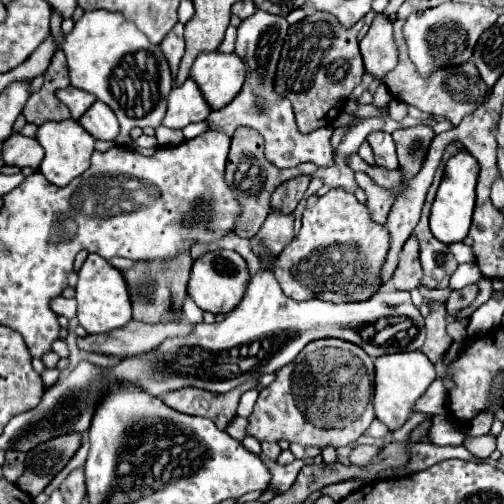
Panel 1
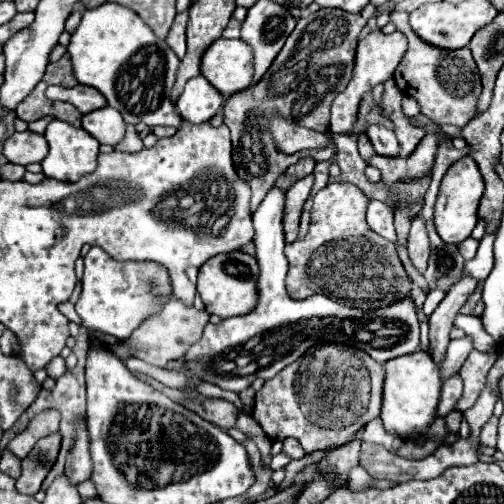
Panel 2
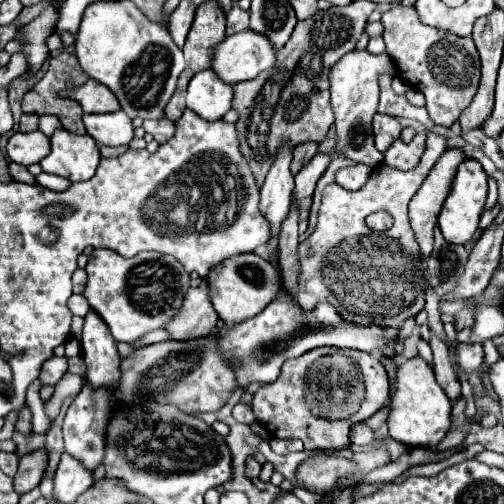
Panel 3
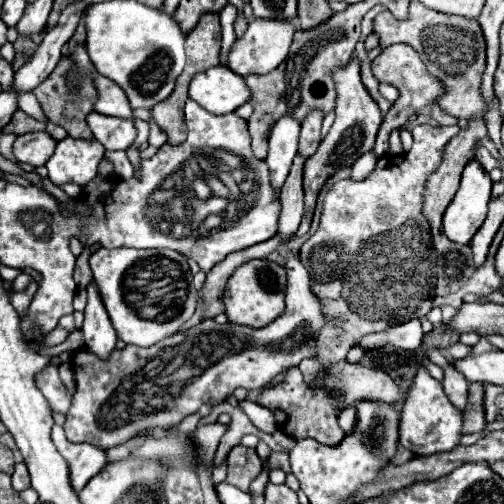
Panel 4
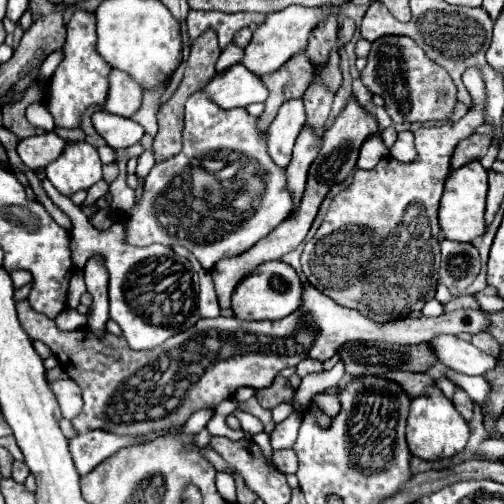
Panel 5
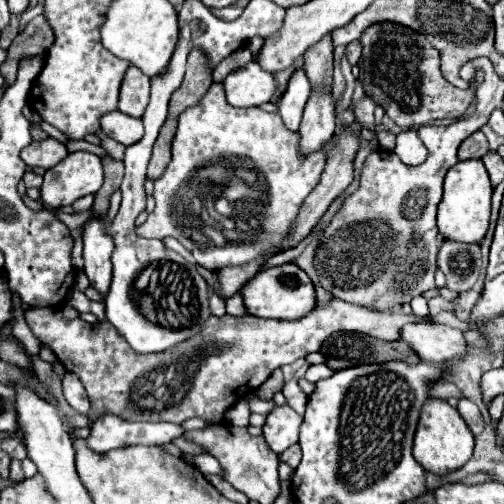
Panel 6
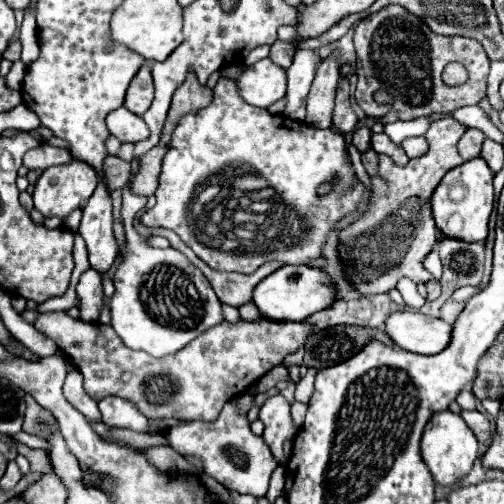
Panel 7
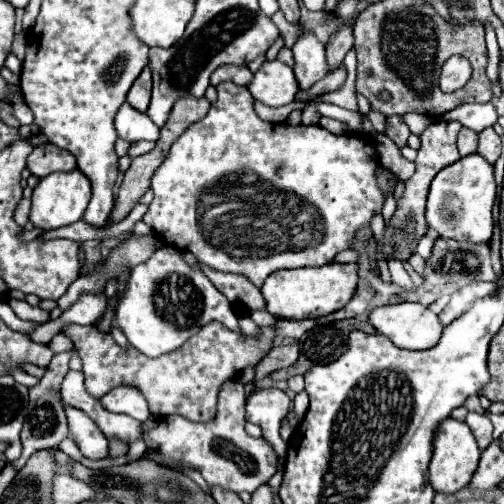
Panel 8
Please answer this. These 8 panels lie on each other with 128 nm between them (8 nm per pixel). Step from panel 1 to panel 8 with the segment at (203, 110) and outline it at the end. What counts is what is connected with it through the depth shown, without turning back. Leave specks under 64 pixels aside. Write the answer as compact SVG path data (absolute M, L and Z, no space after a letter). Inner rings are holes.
M280 60L264 62L258 72L254 72L252 82L248 84L254 100L266 106L284 106L294 102L296 96L296 78L292 76L292 68L280 64Z

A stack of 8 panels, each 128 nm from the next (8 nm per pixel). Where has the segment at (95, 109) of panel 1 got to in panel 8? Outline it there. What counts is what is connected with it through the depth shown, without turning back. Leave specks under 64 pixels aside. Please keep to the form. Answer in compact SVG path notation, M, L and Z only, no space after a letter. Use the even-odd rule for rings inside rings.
M124 102L120 110L116 112L114 126L116 126L118 136L128 142L138 142L138 140L156 142L158 140L156 124L152 124L152 120L144 112L134 110L128 102Z

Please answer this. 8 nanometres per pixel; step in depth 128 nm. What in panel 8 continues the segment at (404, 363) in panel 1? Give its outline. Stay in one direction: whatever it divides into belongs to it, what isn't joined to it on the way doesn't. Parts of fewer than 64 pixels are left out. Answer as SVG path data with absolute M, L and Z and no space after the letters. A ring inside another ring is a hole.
M446 418L436 428L434 440L432 440L432 460L430 460L430 468L428 468L430 484L434 486L436 492L444 492L444 494L452 494L452 492L468 486L472 480L472 474L478 468L478 458L480 458L480 448L476 444L468 424L454 420L454 418Z

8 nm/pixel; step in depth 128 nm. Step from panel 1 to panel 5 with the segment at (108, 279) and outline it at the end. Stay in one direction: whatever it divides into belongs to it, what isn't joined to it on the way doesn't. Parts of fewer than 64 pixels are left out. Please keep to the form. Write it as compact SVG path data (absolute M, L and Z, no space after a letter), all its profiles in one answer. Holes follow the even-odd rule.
M46 178L42 180L46 194L52 202L68 214L72 220L72 260L76 268L82 268L90 256L102 256L110 276L110 318L122 328L122 334L132 350L150 350L164 344L170 336L192 328L198 320L198 274L188 260L182 260L168 246L136 248L122 240L122 222L114 222L110 230L96 230L84 212L64 194L60 194Z

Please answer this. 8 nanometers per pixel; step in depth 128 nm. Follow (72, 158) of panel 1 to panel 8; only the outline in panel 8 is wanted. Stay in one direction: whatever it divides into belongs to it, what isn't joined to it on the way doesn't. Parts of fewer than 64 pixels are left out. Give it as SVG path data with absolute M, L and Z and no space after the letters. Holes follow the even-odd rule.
M78 168L70 172L52 172L50 176L40 178L38 186L34 188L30 220L34 222L34 226L44 230L68 226L72 222L82 220L82 214L88 208L88 202L90 202L90 180Z

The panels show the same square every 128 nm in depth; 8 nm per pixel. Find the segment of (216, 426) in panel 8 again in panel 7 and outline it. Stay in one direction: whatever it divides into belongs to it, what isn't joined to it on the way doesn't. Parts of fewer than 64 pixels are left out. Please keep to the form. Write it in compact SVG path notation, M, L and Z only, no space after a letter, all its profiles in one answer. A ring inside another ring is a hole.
M230 400L218 420L214 422L182 422L166 432L166 438L170 440L170 446L180 452L182 456L192 454L200 456L204 460L204 472L208 476L214 476L224 488L236 490L238 494L252 494L256 498L266 496L270 476L276 470L278 462L272 456L270 448L262 440L262 436L256 436L250 430L250 424L246 416L240 416L236 410L236 400Z

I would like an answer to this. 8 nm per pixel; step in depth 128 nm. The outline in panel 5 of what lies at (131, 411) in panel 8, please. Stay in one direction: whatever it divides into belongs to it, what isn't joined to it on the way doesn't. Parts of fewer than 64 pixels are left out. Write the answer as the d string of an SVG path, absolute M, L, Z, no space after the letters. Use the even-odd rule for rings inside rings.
M202 408L200 412L194 412L194 414L192 414L192 418L184 424L184 430L182 430L182 432L176 432L176 434L178 434L178 436L180 436L180 434L188 434L188 432L198 434L202 428L205 428L212 416L214 416L214 412L212 412L212 410ZM92 430L86 434L78 434L68 438L68 448L76 470L80 476L86 476L96 468L100 462L116 454L124 446L132 446L136 440L130 436L112 436L110 432Z

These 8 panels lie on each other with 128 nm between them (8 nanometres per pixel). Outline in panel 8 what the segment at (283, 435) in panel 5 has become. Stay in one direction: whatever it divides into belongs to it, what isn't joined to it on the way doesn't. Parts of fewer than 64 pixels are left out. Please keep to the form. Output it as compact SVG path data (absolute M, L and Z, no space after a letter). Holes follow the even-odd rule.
M254 390L246 400L246 420L262 428L262 438L274 448L280 460L286 458L286 442L280 438L280 426L290 410L288 396L278 390Z

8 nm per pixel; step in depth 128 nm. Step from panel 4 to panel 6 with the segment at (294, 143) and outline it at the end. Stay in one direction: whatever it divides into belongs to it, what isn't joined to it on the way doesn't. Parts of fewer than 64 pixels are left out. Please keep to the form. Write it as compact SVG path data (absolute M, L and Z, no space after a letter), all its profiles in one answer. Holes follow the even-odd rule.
M298 68L290 78L290 84L284 96L278 102L278 114L282 116L288 130L292 132L298 130L302 112L304 112L304 104L308 98L310 98L310 84L308 84L308 78L304 76L304 68Z

